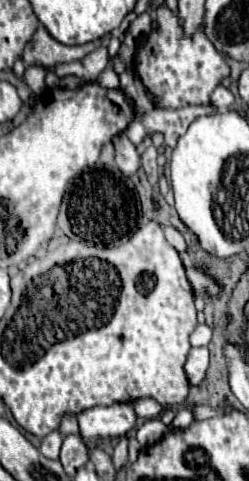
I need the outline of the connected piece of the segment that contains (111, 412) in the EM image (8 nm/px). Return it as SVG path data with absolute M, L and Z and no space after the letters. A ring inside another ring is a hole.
M114 403L110 407L92 407L76 415L80 437L106 439L106 437L124 437L136 427L136 413L130 403Z

